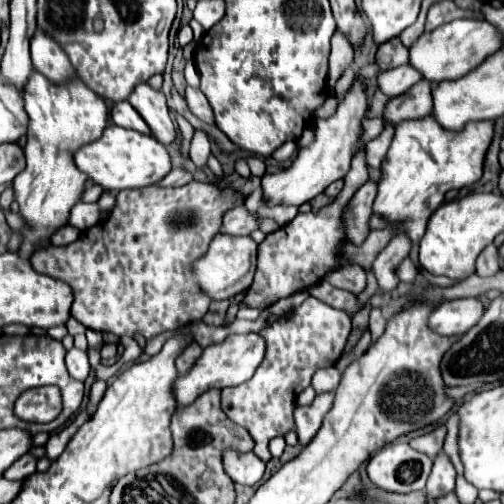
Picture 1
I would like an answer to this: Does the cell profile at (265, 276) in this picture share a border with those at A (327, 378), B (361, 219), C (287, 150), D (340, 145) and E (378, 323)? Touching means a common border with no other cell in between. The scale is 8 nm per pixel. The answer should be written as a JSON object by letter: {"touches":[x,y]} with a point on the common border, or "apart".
{"A":"apart","B":{"touches":[344,205]},"C":"apart","D":{"touches":[350,164]},"E":"apart"}

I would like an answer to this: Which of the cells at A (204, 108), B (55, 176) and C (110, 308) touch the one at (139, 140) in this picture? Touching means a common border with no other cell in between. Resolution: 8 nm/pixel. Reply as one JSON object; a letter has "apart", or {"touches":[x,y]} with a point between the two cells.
{"A":"apart","B":{"touches":[80,147]},"C":{"touches":[135,188]}}

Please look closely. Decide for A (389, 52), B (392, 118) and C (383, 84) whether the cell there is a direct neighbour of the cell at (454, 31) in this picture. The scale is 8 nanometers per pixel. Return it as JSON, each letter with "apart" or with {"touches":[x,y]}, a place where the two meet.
{"A":{"touches":[408,54]},"B":{"touches":[426,81]},"C":{"touches":[415,70]}}

